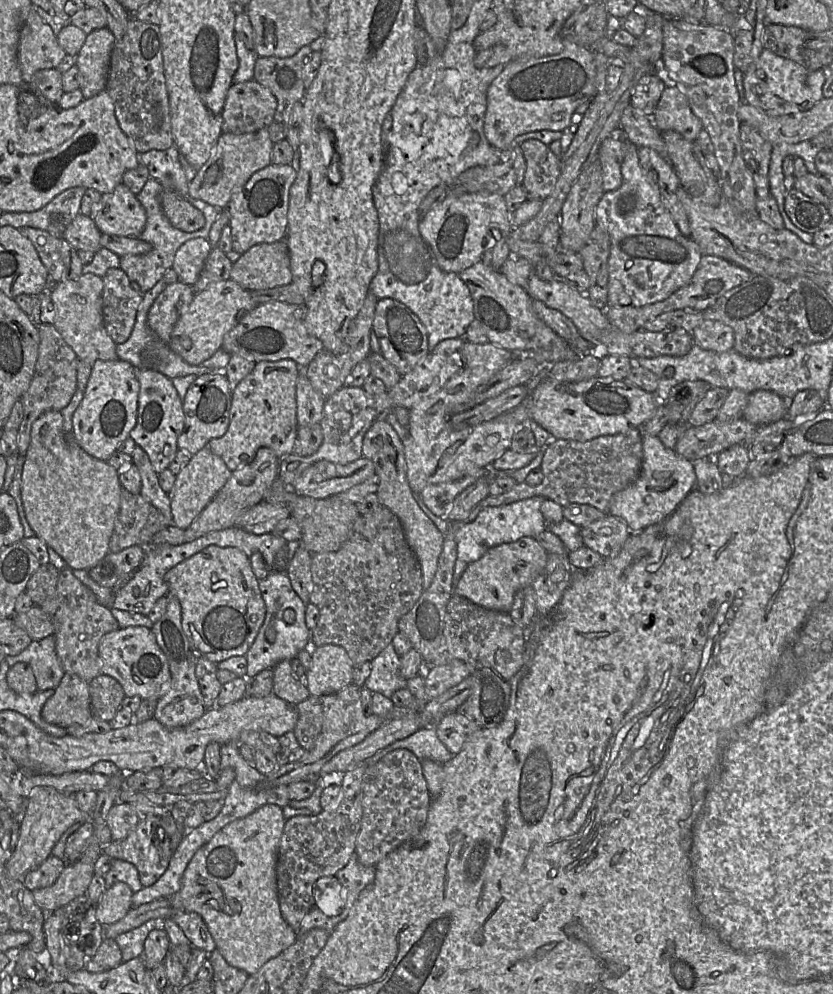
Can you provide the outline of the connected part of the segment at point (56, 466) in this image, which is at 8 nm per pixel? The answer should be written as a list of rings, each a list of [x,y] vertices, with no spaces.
[[[60,411],[42,413],[33,423],[30,443],[24,455],[21,477],[21,497],[26,518],[35,532],[48,547],[53,548],[76,570],[89,570],[109,553],[109,542],[120,509],[121,484],[118,470],[107,461],[86,453],[71,436],[64,432]]]

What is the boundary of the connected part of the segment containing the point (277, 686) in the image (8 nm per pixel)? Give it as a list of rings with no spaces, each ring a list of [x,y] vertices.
[[[290,661],[279,662],[272,668],[272,671],[272,693],[277,697],[295,706],[311,696],[304,682],[293,674]]]

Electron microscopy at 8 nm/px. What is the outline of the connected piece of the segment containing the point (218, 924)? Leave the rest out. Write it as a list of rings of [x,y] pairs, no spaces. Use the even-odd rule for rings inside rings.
[[[270,804],[229,823],[195,852],[184,871],[178,892],[131,907],[123,918],[103,927],[103,939],[115,939],[149,919],[171,919],[184,912],[196,912],[202,917],[214,939],[216,949],[228,964],[249,975],[256,973],[268,960],[291,946],[297,938],[297,933],[284,920],[278,900],[276,866],[285,822],[282,808]]]

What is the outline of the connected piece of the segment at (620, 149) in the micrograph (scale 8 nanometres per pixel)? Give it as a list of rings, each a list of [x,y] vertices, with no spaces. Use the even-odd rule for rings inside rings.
[[[616,135],[601,144],[598,160],[602,166],[605,192],[618,189],[623,183],[622,163],[626,153],[626,141]]]

